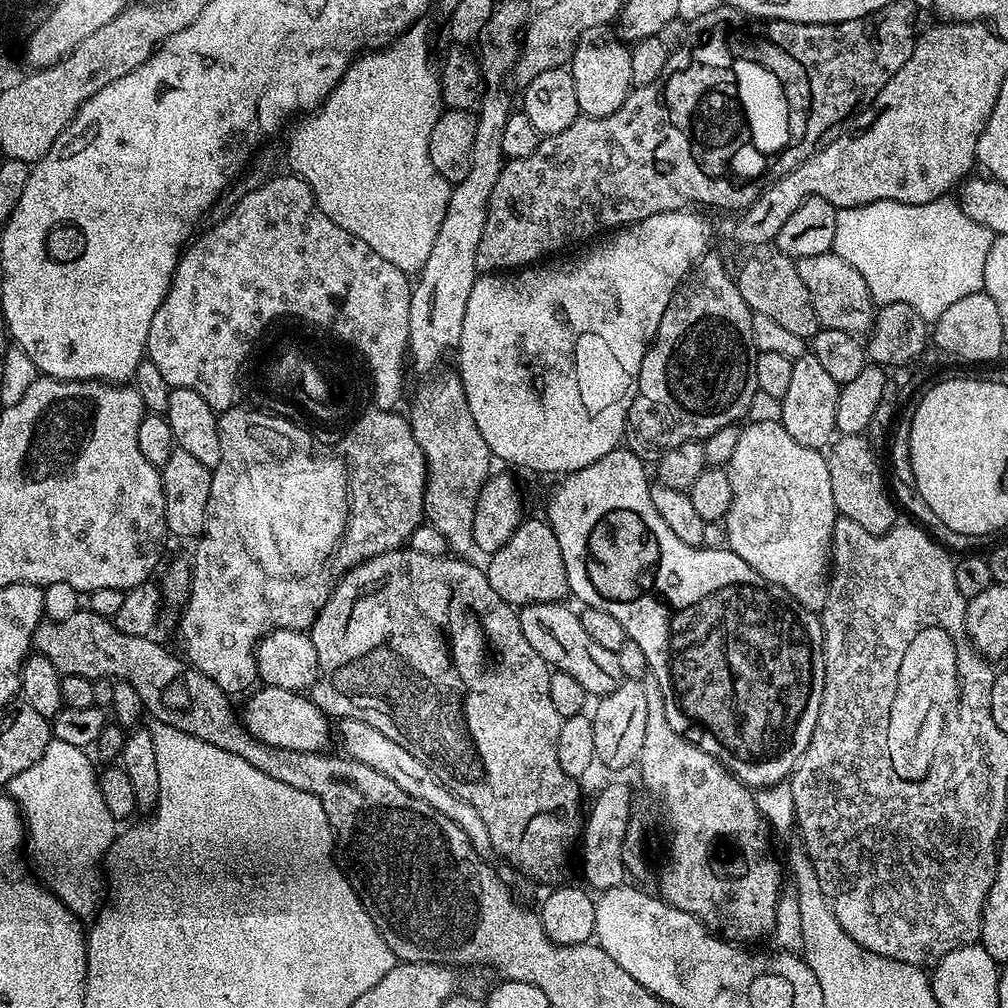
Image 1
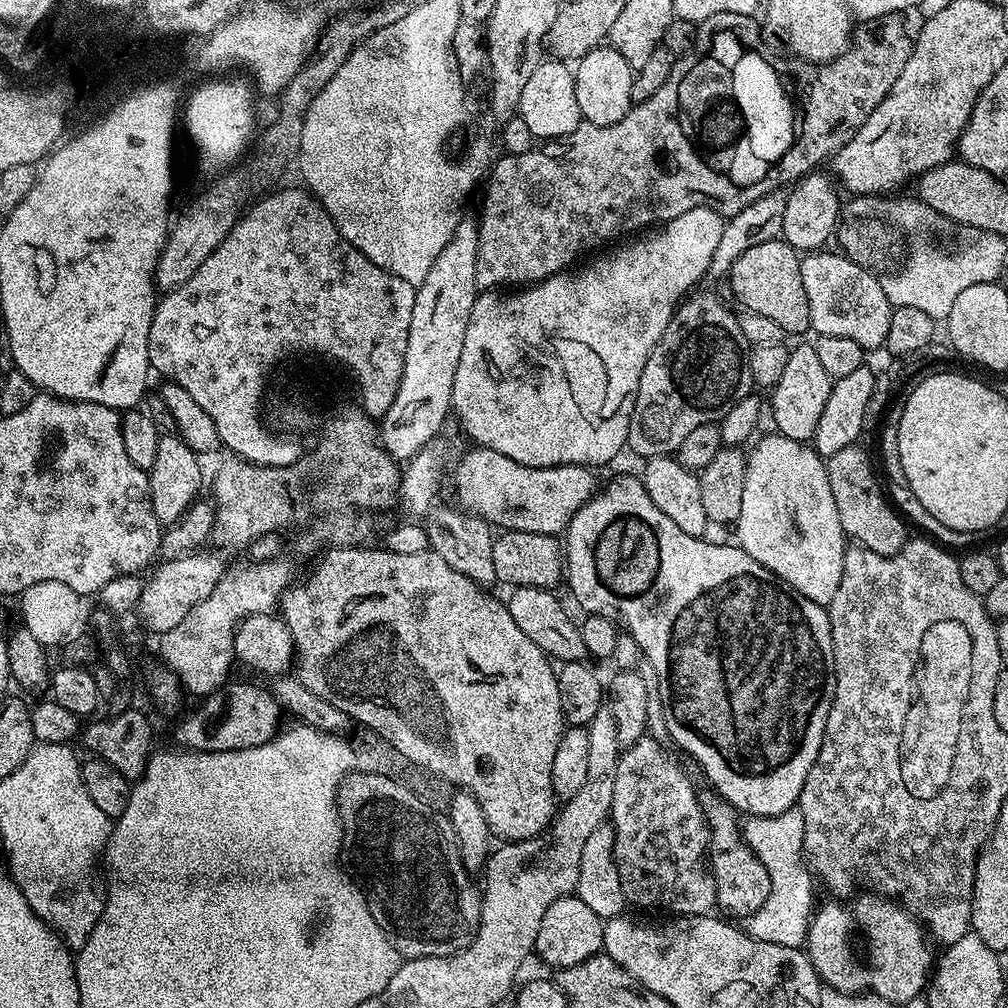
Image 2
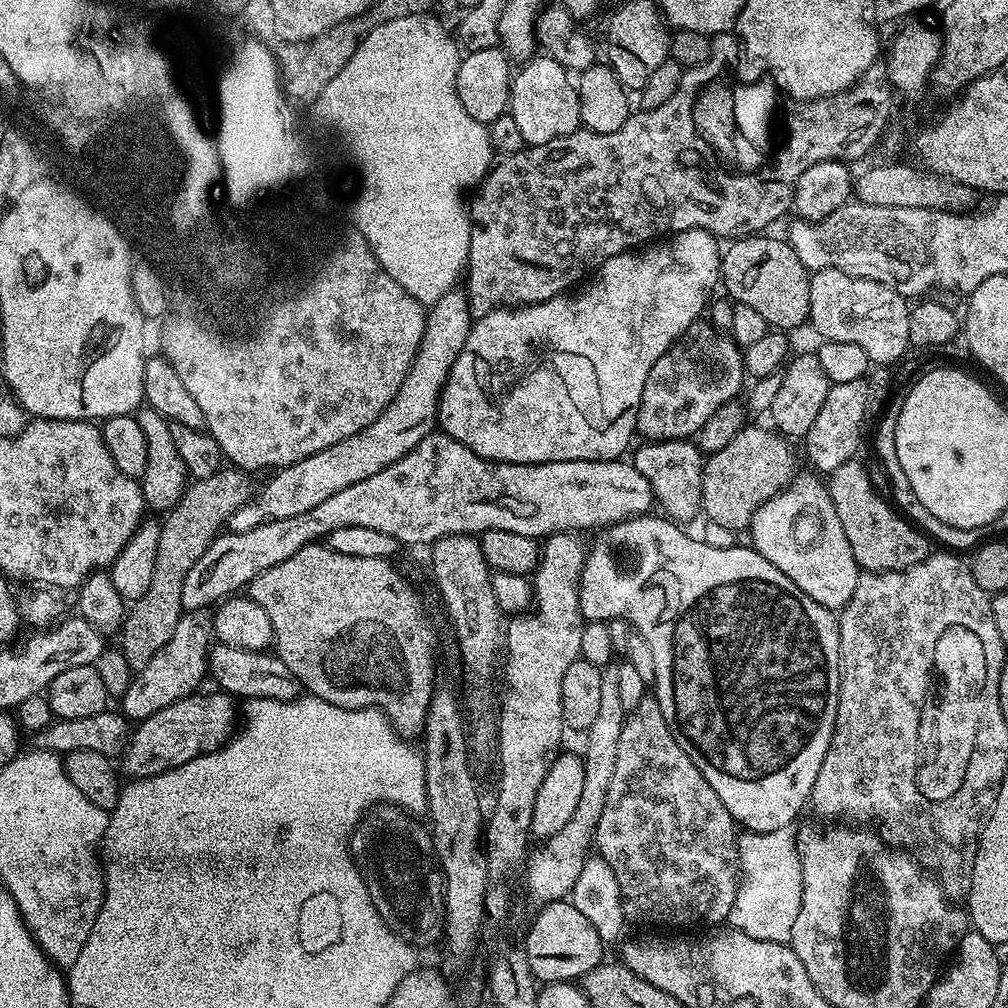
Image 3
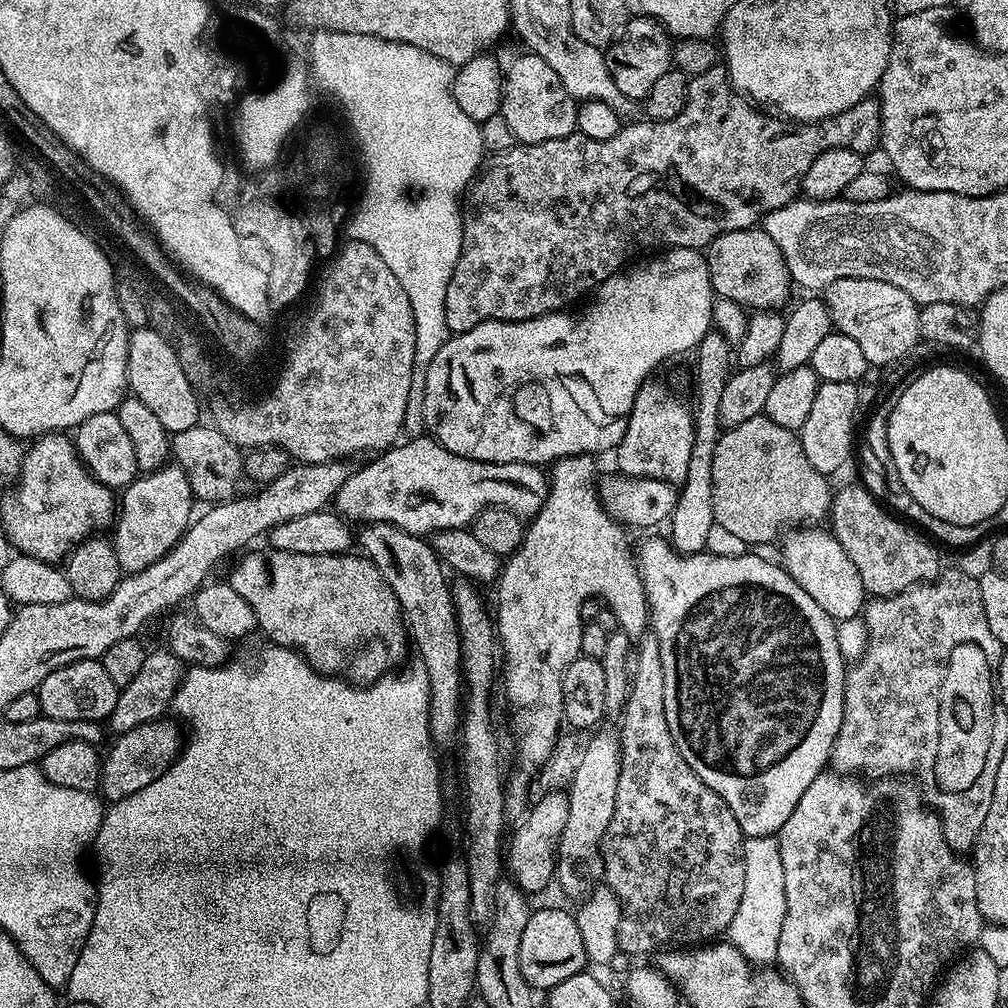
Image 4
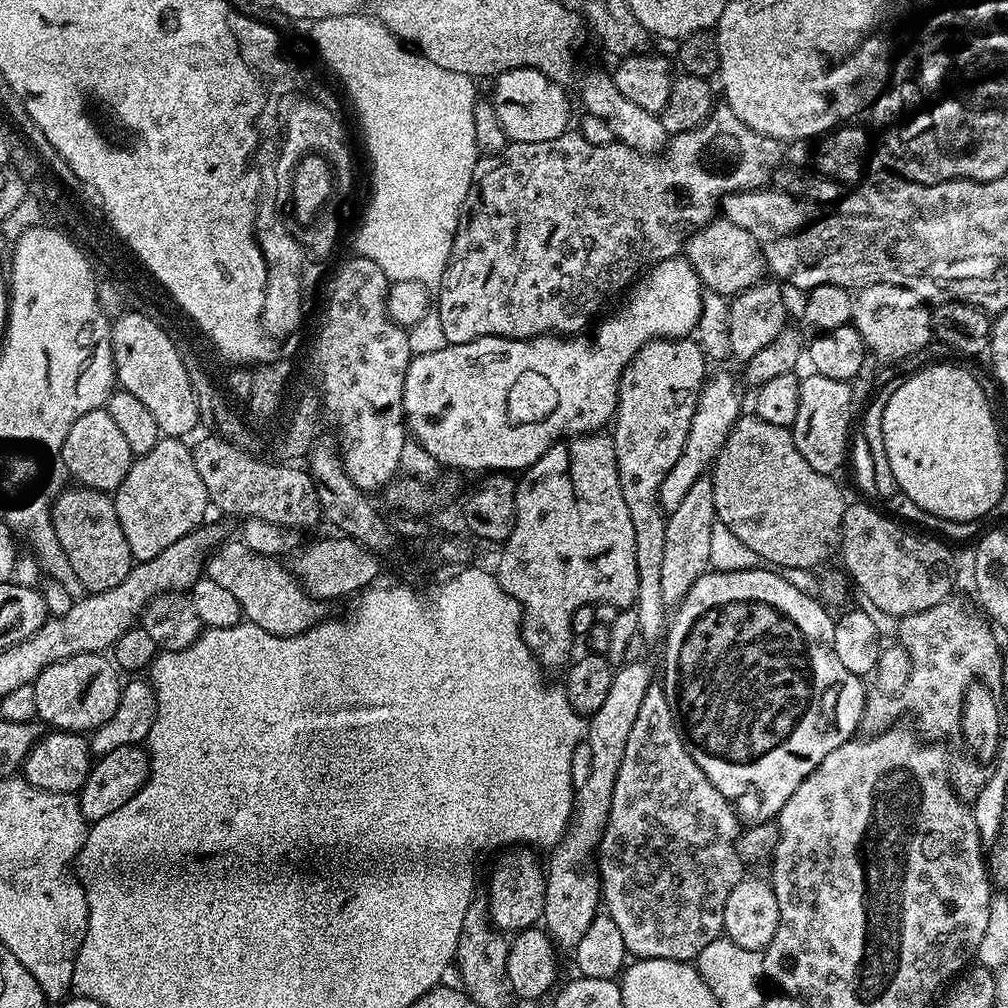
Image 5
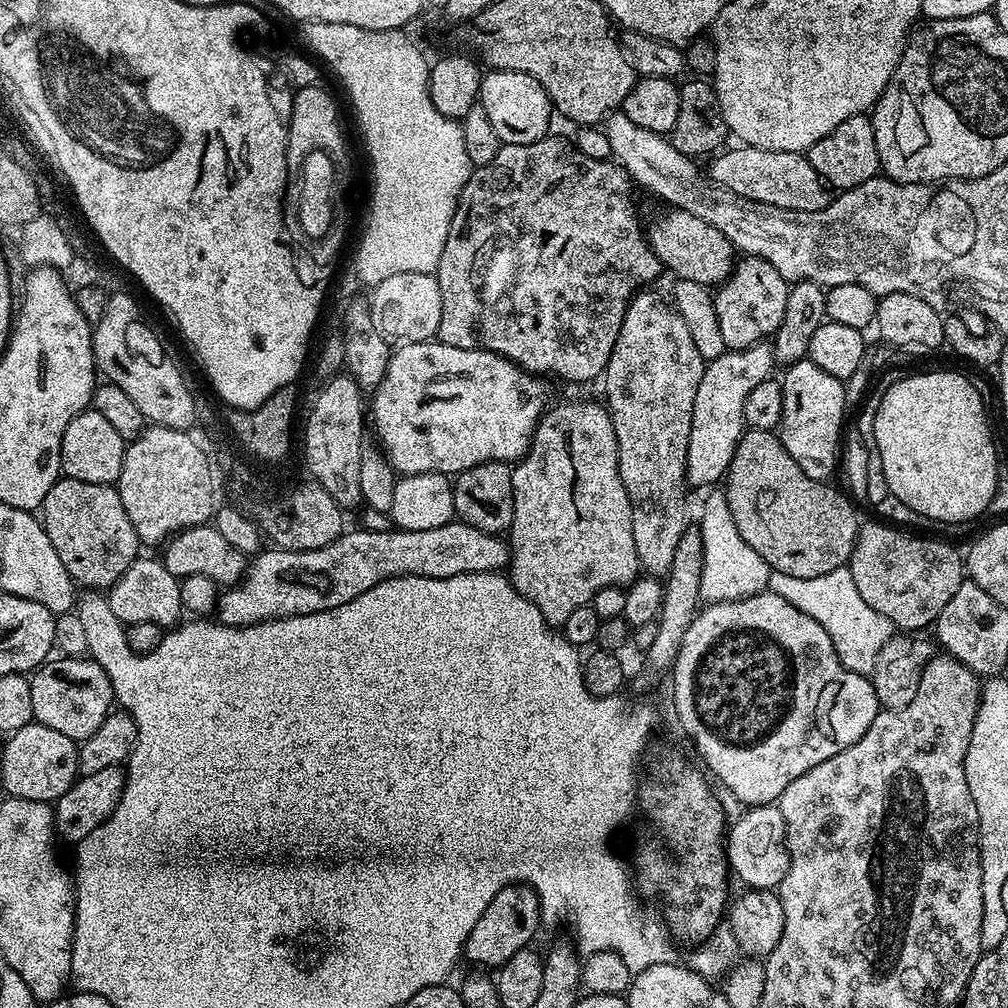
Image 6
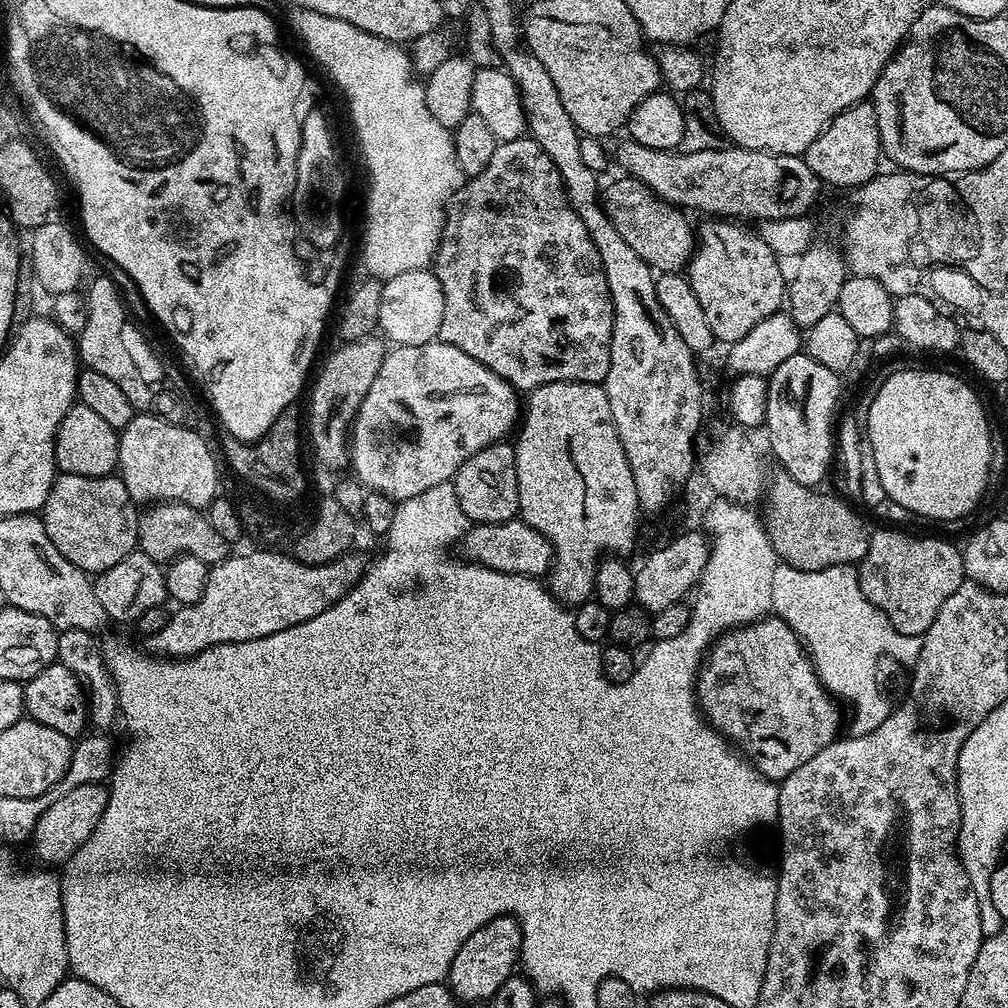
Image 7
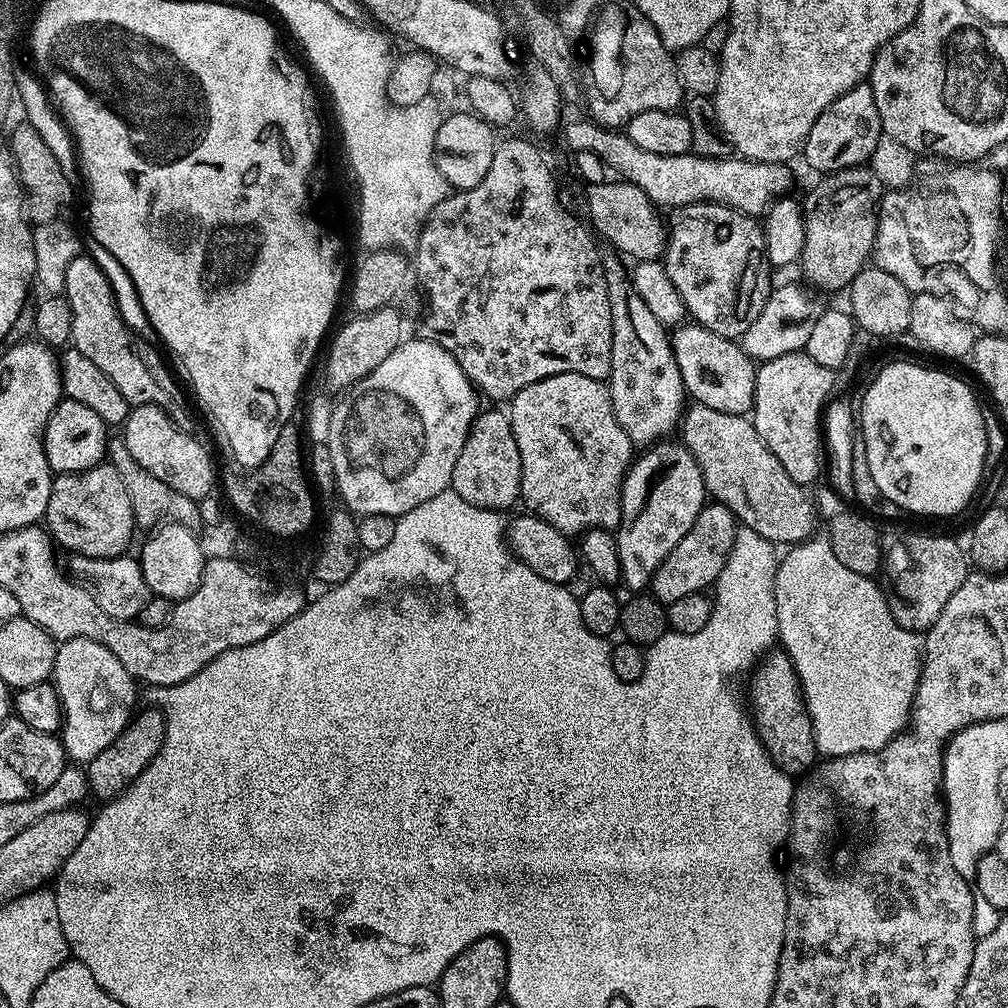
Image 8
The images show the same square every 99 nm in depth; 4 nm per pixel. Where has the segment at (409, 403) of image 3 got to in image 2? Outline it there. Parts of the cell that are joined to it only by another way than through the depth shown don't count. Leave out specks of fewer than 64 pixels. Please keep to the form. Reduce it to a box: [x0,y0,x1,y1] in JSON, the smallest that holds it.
[379,218,479,462]

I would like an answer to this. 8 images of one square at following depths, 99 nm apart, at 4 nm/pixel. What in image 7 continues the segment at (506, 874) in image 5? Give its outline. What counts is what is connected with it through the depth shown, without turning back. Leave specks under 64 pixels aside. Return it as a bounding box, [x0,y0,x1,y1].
[446,916,522,1004]

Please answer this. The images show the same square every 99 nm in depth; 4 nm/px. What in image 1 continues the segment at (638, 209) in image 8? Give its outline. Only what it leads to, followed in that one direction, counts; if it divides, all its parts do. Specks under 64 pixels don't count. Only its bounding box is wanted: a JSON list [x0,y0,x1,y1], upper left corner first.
[735,251,821,341]

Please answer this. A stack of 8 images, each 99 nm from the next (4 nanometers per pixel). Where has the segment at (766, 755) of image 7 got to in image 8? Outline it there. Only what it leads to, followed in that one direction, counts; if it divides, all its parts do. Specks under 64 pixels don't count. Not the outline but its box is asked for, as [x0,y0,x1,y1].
[750,650,818,774]

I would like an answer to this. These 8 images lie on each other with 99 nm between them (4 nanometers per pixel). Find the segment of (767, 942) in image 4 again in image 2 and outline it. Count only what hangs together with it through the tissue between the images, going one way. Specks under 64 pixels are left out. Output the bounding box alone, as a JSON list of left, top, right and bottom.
[742,807,814,949]

